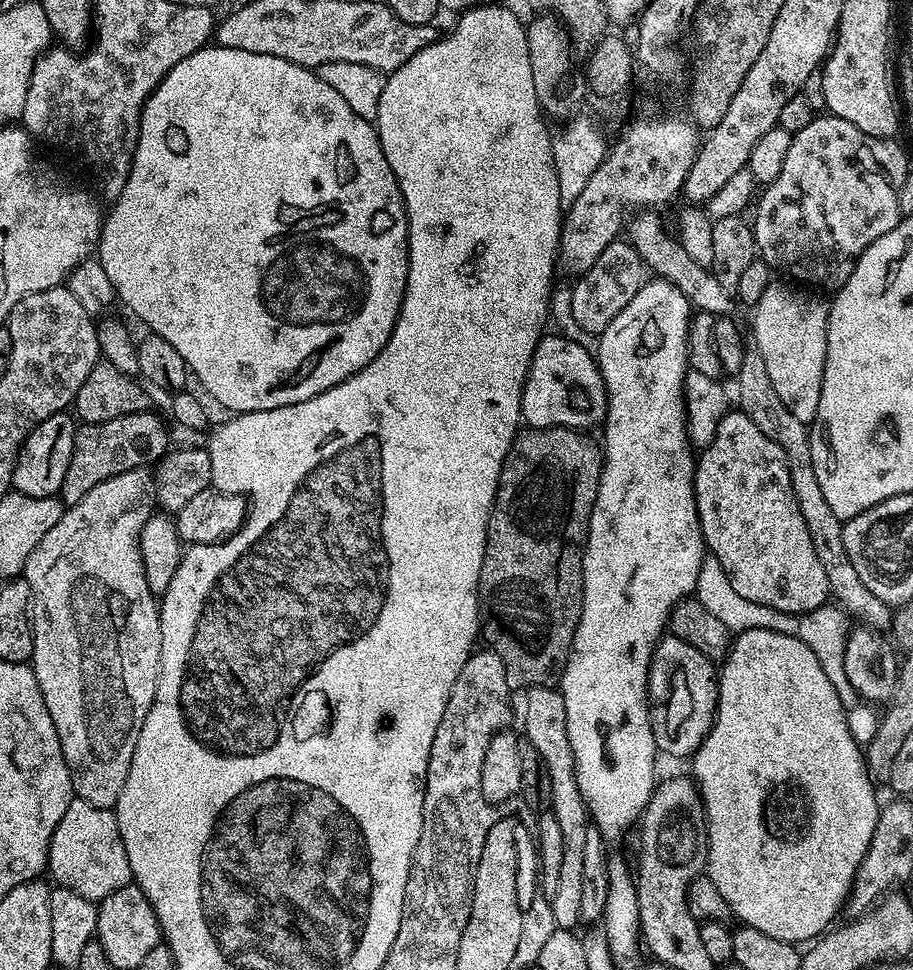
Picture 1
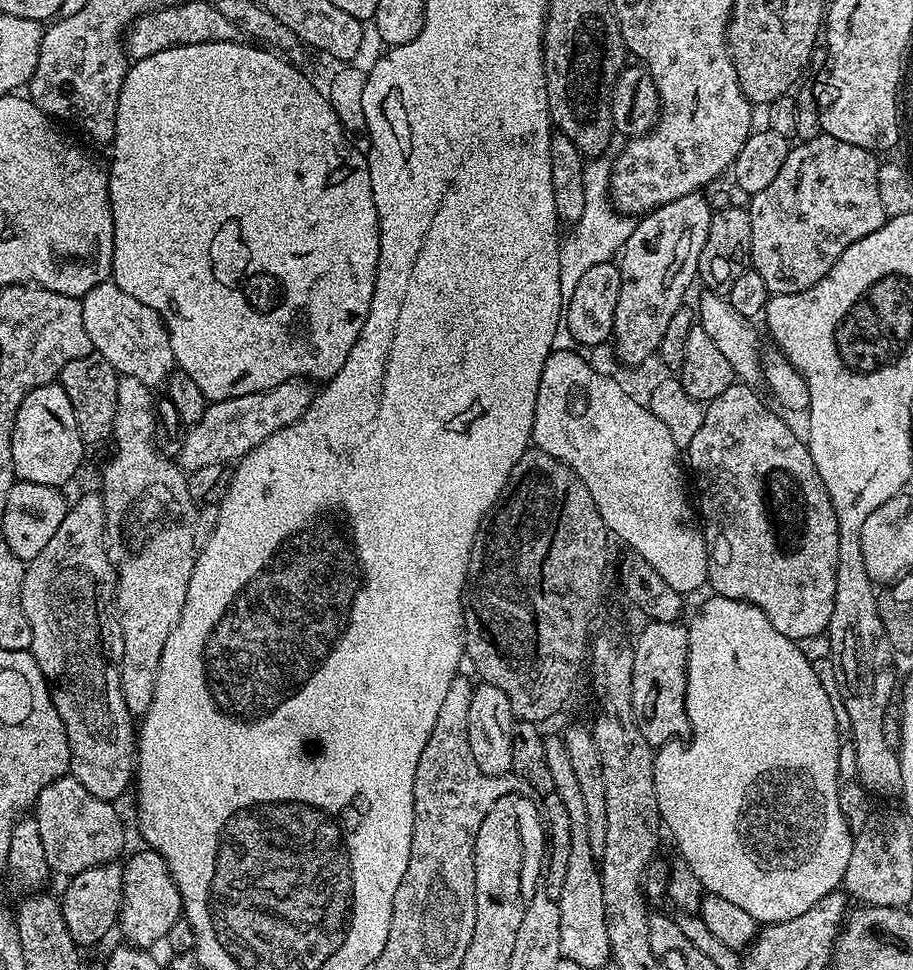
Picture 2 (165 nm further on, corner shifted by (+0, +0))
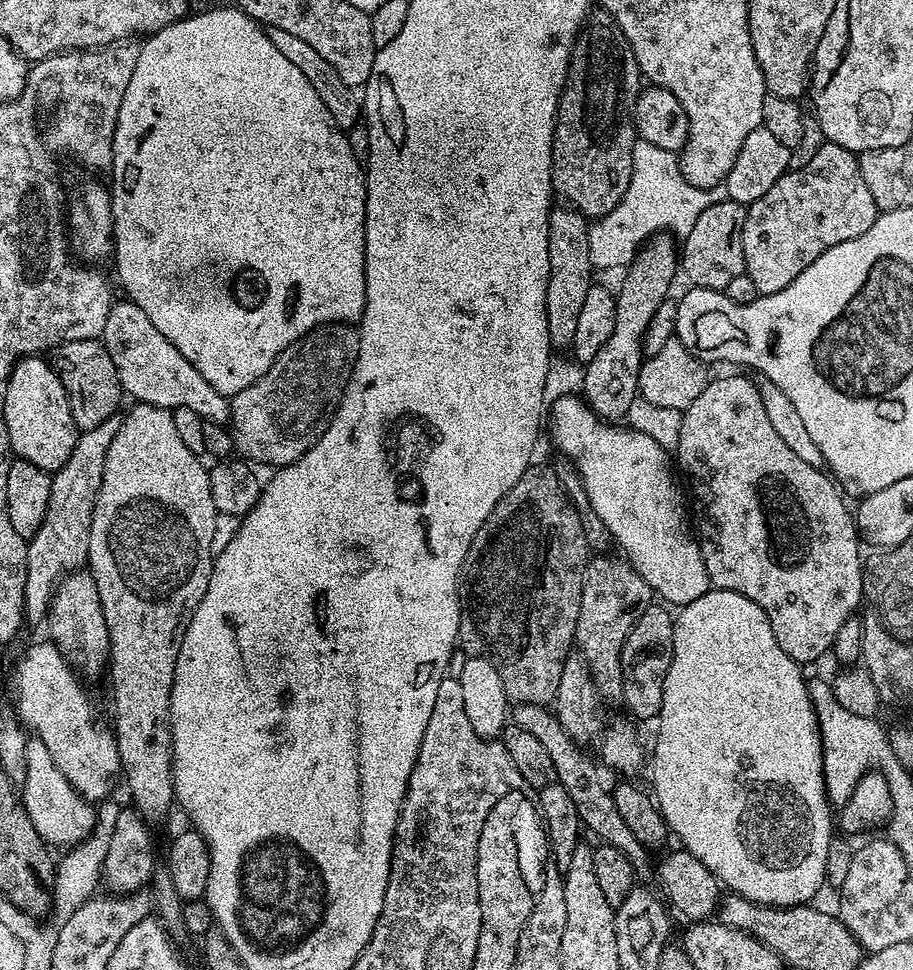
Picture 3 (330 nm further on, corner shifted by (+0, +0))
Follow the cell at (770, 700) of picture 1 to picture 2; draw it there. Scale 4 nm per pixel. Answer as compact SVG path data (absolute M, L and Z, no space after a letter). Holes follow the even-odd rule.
M715 594L696 612L692 621L687 621L688 630L688 669L686 670L686 714L690 735L687 739L671 740L669 744L659 745L654 762L654 790L658 798L658 810L665 829L672 831L676 839L679 859L687 862L690 870L702 882L705 893L726 898L734 902L750 918L761 925L786 922L806 914L814 902L826 894L837 891L843 885L846 866L849 865L853 842L853 832L848 829L848 820L840 805L840 736L842 729L834 718L834 706L830 706L830 697L824 689L824 683L818 678L813 661L804 657L799 643L786 634L774 630L770 618L758 610L758 606L747 604L744 600L735 600Z

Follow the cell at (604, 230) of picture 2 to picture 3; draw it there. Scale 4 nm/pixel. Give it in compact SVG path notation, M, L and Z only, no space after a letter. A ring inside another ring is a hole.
M637 139L630 184L611 212L601 216L588 231L590 262L593 269L620 268L632 263L633 257L645 240L667 230L673 237L683 238L690 234L690 226L698 222L698 214L719 200L727 200L723 186L695 188L680 172L679 159L673 153Z

